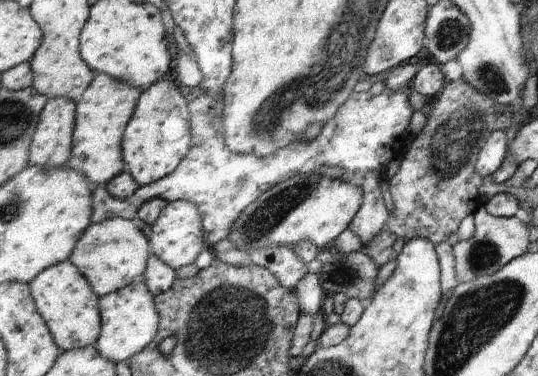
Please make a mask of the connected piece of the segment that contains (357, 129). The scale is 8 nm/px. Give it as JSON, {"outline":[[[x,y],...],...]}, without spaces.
{"outline":[[[386,89],[378,96],[372,96],[368,92],[355,93],[336,118],[322,126],[323,129],[314,141],[297,141],[281,149],[276,155],[268,157],[240,155],[230,150],[225,142],[223,98],[216,101],[209,93],[204,93],[190,102],[193,143],[190,153],[177,171],[159,182],[141,186],[130,199],[118,199],[104,186],[93,186],[92,222],[100,223],[115,217],[134,220],[138,218],[141,207],[157,197],[165,199],[169,204],[186,200],[197,206],[203,218],[205,242],[214,248],[228,238],[242,212],[268,190],[295,178],[298,174],[317,173],[322,166],[333,166],[344,171],[340,180],[350,182],[364,192],[364,203],[347,229],[359,238],[362,247],[369,246],[384,230],[391,216],[380,184],[390,160],[402,158],[404,155],[408,128],[412,116],[416,114],[410,104],[409,93],[410,89]]]}

